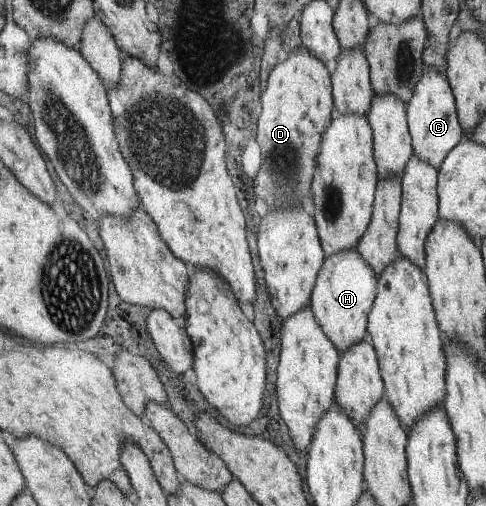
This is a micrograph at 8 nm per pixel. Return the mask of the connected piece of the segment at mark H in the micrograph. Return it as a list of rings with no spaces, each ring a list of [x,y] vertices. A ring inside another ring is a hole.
[[[344,249],[327,256],[312,291],[310,307],[320,327],[327,333],[335,347],[346,351],[350,345],[368,340],[367,328],[372,307],[378,298],[379,281],[374,269],[357,249]]]

